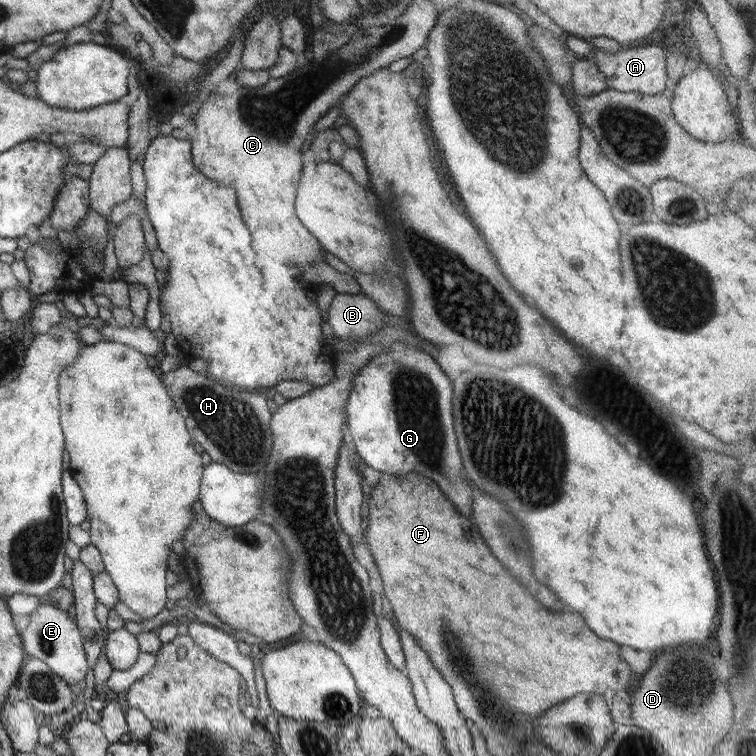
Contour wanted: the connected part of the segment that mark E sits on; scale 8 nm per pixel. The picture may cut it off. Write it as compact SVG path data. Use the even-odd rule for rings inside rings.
M41 599L29 617L29 622L20 635L25 656L44 662L51 672L73 689L81 687L85 676L86 656L71 611L59 610L48 600Z

